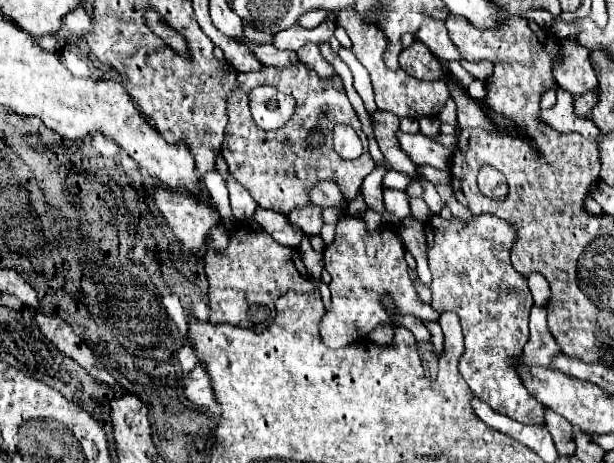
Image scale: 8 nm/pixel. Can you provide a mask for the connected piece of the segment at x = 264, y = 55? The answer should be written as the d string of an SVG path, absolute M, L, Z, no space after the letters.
M247 37L239 39L241 43L245 43L251 53L255 53L255 57L263 63L263 65L275 65L275 67L281 67L281 65L295 65L299 63L299 57L295 51L283 51L283 49L277 49L273 45L253 45Z

